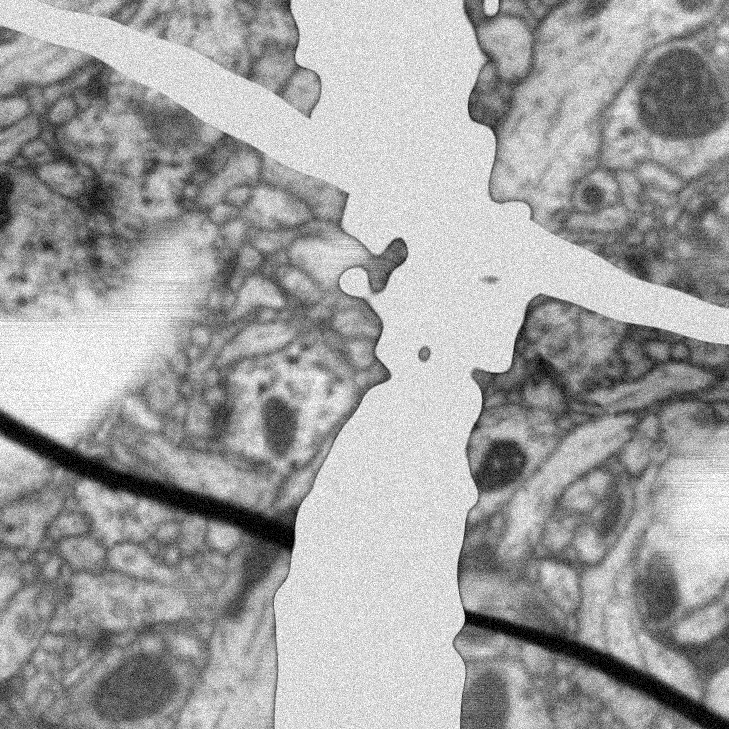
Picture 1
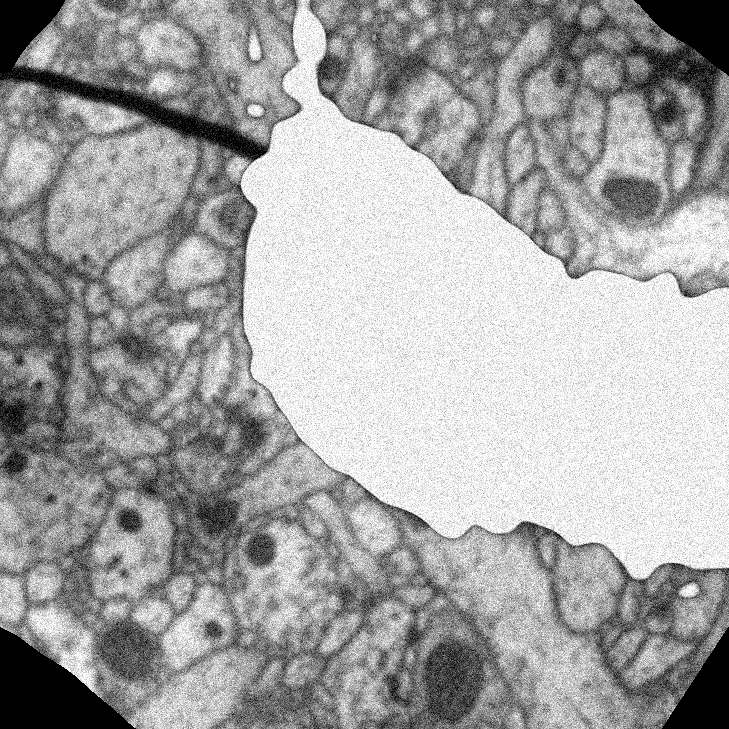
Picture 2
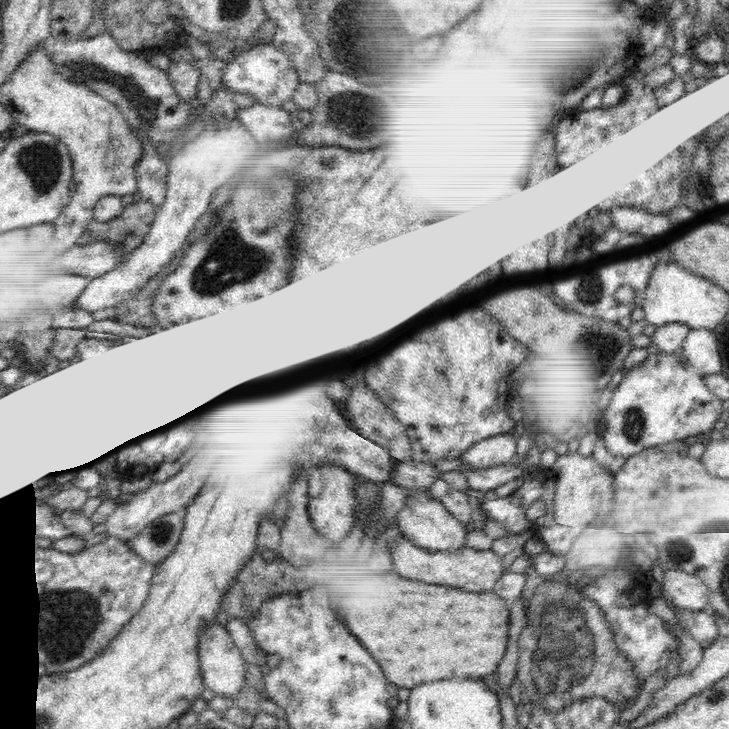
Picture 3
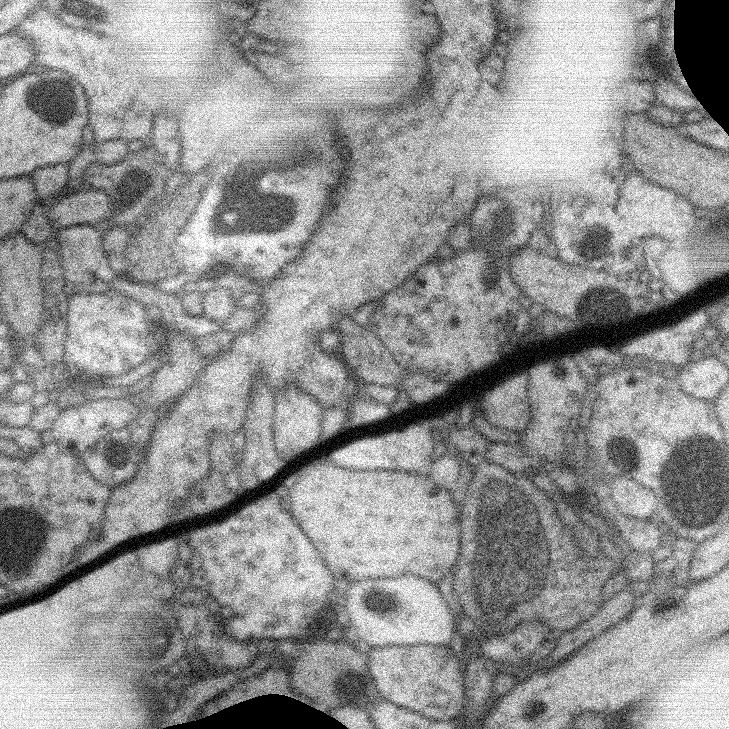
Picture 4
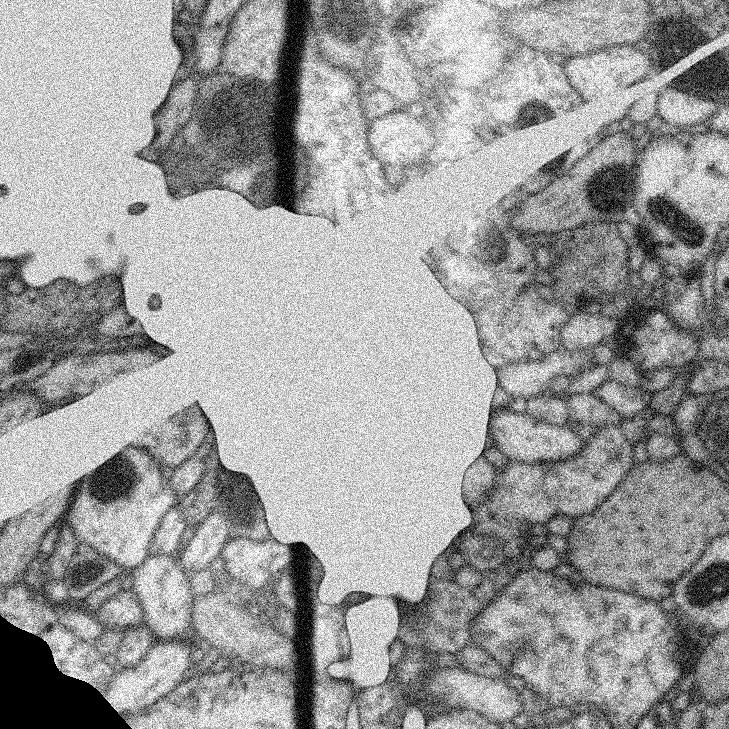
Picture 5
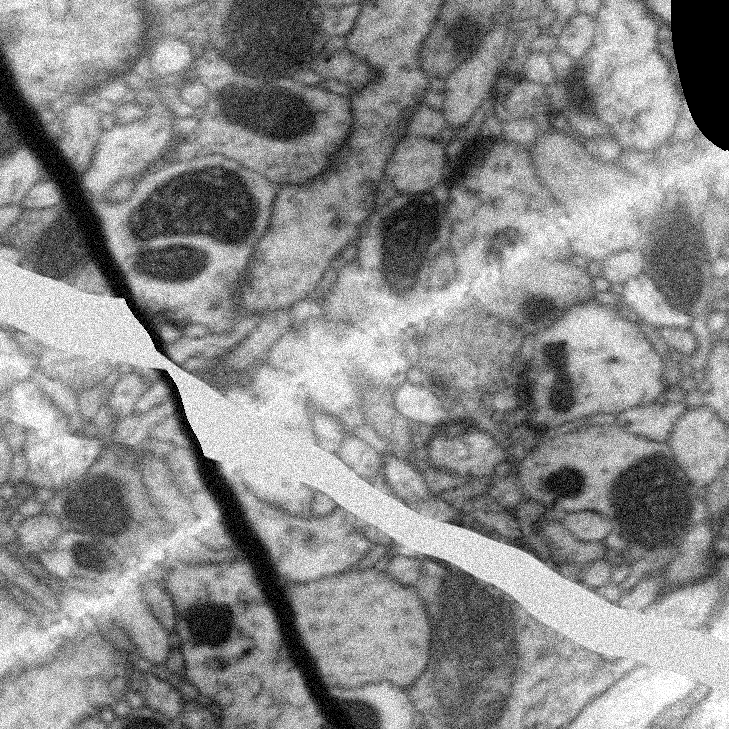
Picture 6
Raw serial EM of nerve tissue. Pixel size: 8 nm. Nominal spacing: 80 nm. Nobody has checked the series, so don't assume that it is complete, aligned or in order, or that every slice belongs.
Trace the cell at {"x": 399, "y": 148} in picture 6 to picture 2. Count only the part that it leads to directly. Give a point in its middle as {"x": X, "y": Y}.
{"x": 376, "y": 530}

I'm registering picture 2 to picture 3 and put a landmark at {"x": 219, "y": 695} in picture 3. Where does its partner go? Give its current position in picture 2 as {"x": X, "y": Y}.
{"x": 157, "y": 26}

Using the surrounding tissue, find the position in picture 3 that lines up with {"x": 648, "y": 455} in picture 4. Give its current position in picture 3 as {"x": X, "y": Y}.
{"x": 698, "y": 545}

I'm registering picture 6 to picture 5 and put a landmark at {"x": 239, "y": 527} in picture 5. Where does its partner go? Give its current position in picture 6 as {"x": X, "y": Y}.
{"x": 46, "y": 269}

